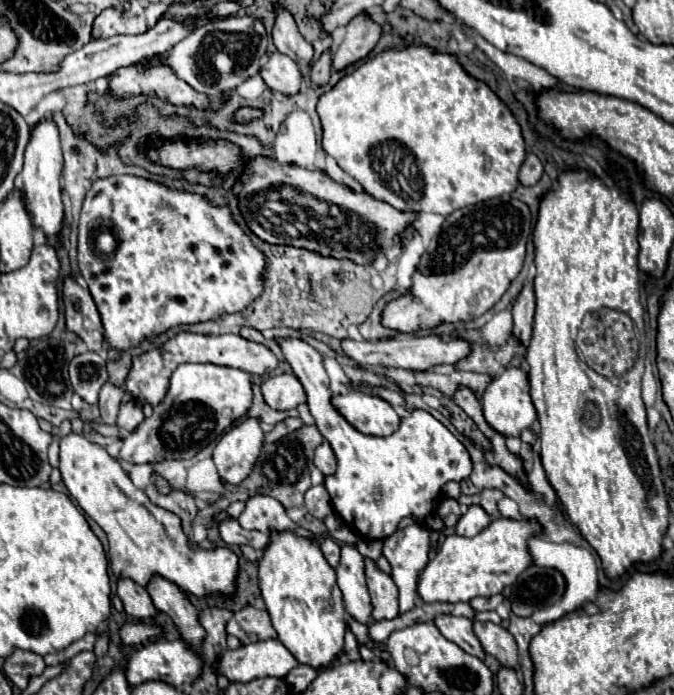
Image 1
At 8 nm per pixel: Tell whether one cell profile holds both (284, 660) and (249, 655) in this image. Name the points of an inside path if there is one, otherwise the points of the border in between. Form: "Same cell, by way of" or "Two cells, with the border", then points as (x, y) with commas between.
Same cell, by way of (269, 652)

